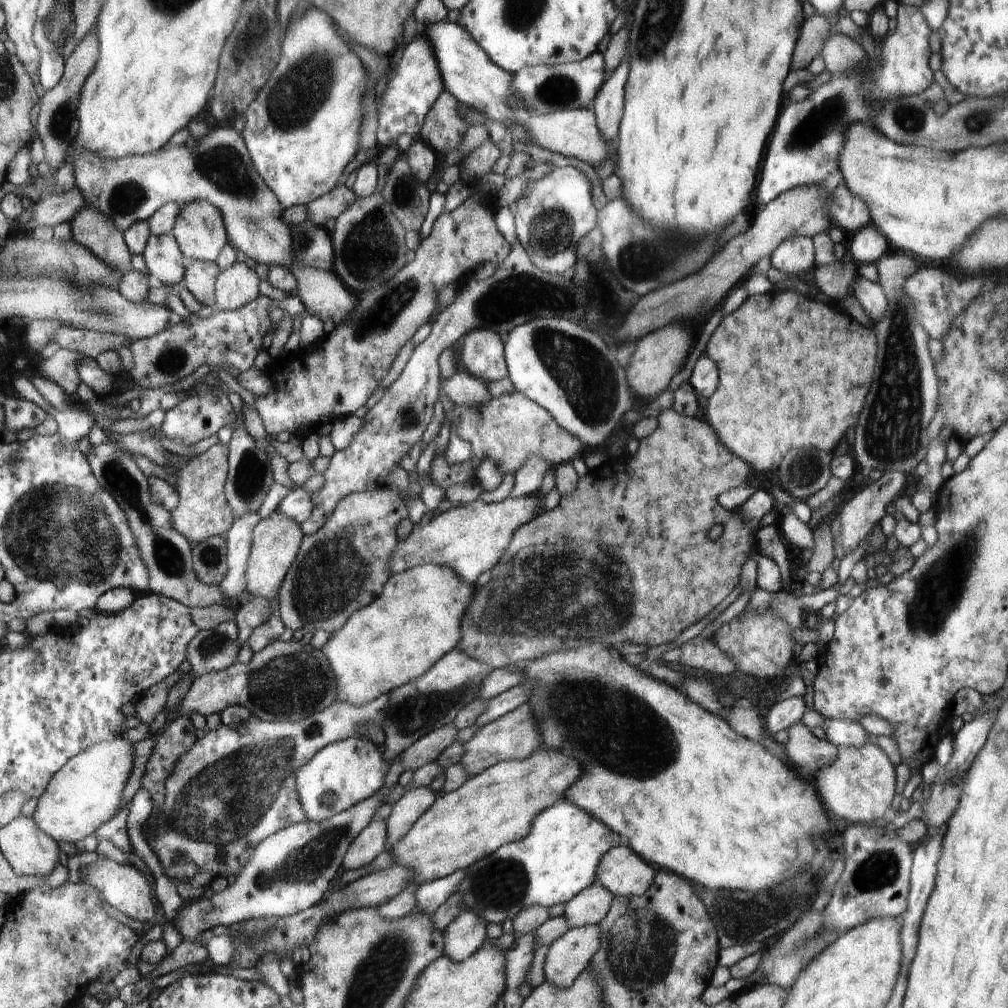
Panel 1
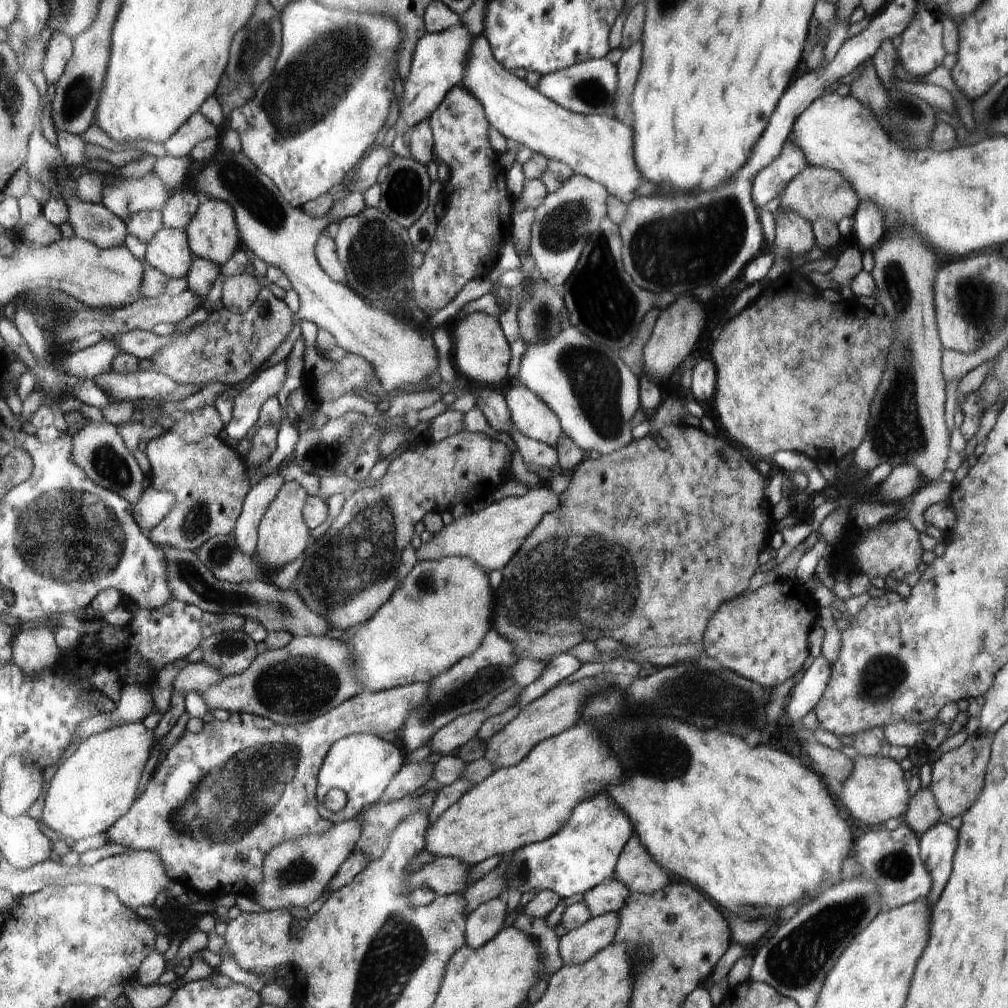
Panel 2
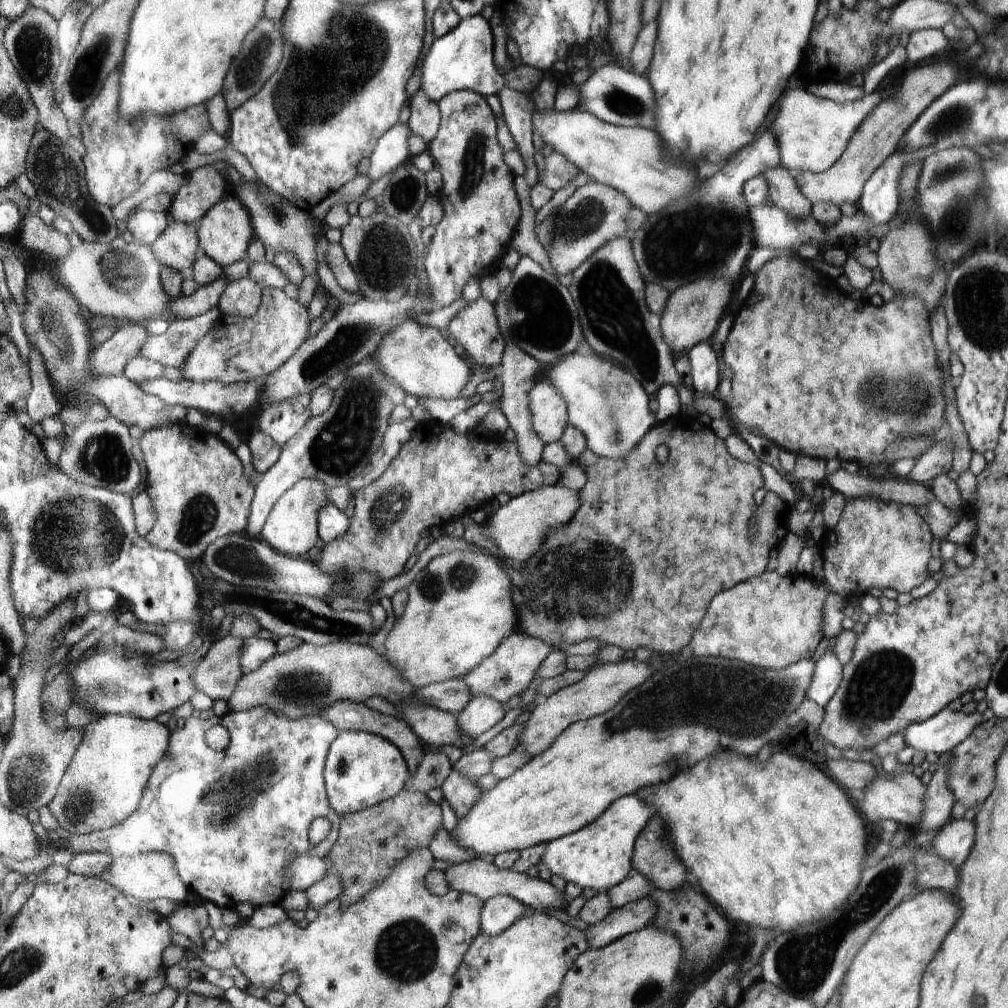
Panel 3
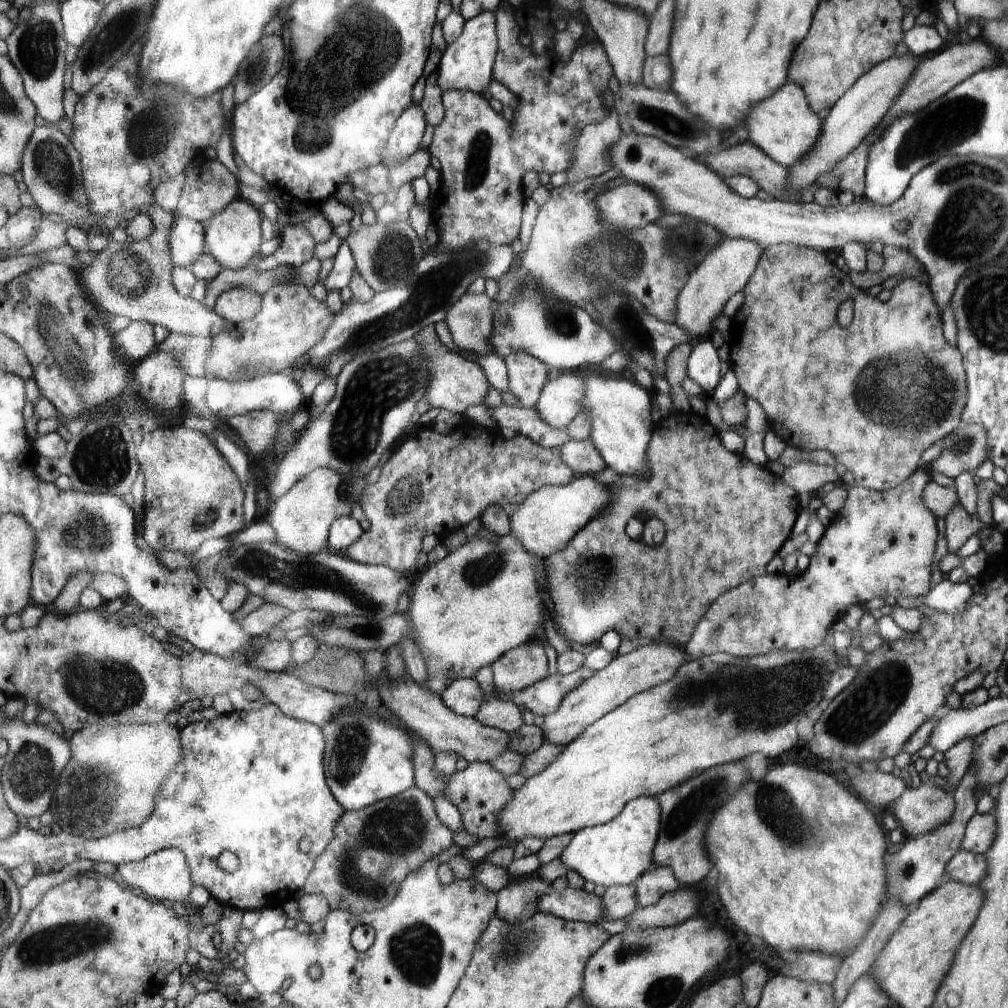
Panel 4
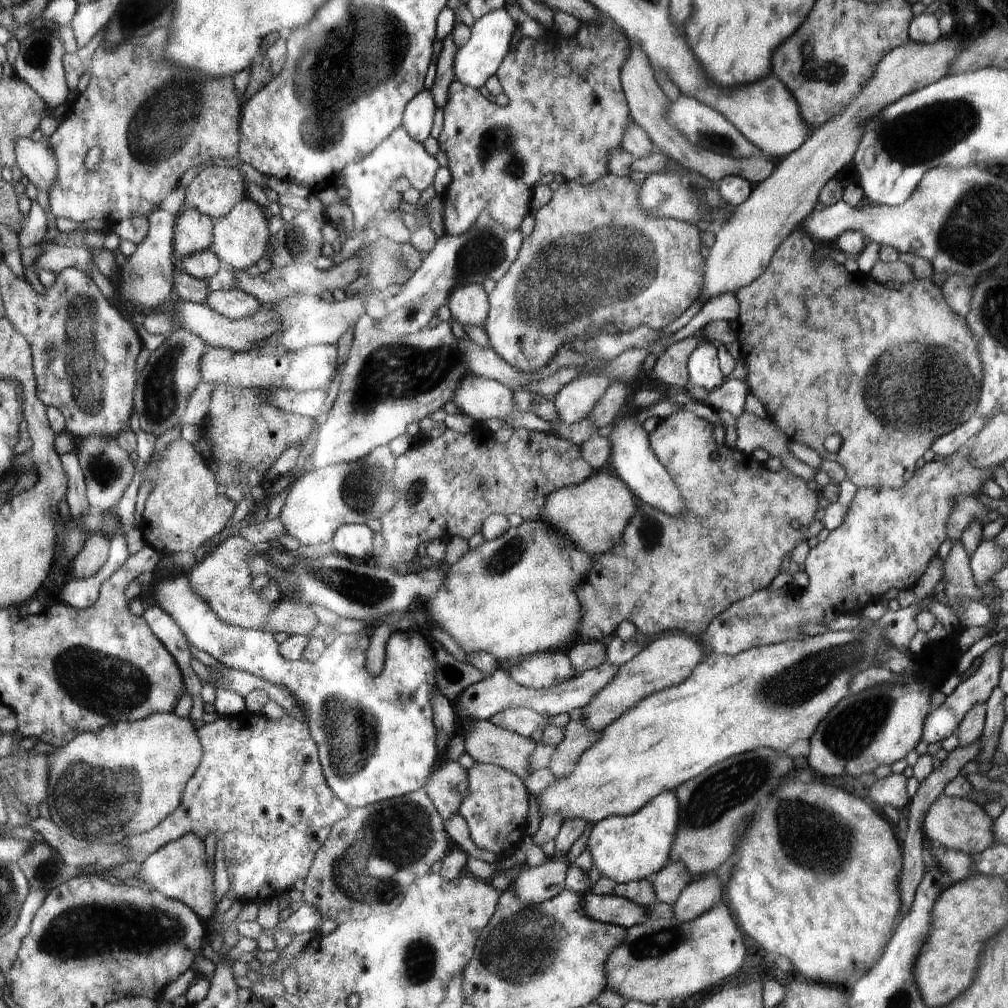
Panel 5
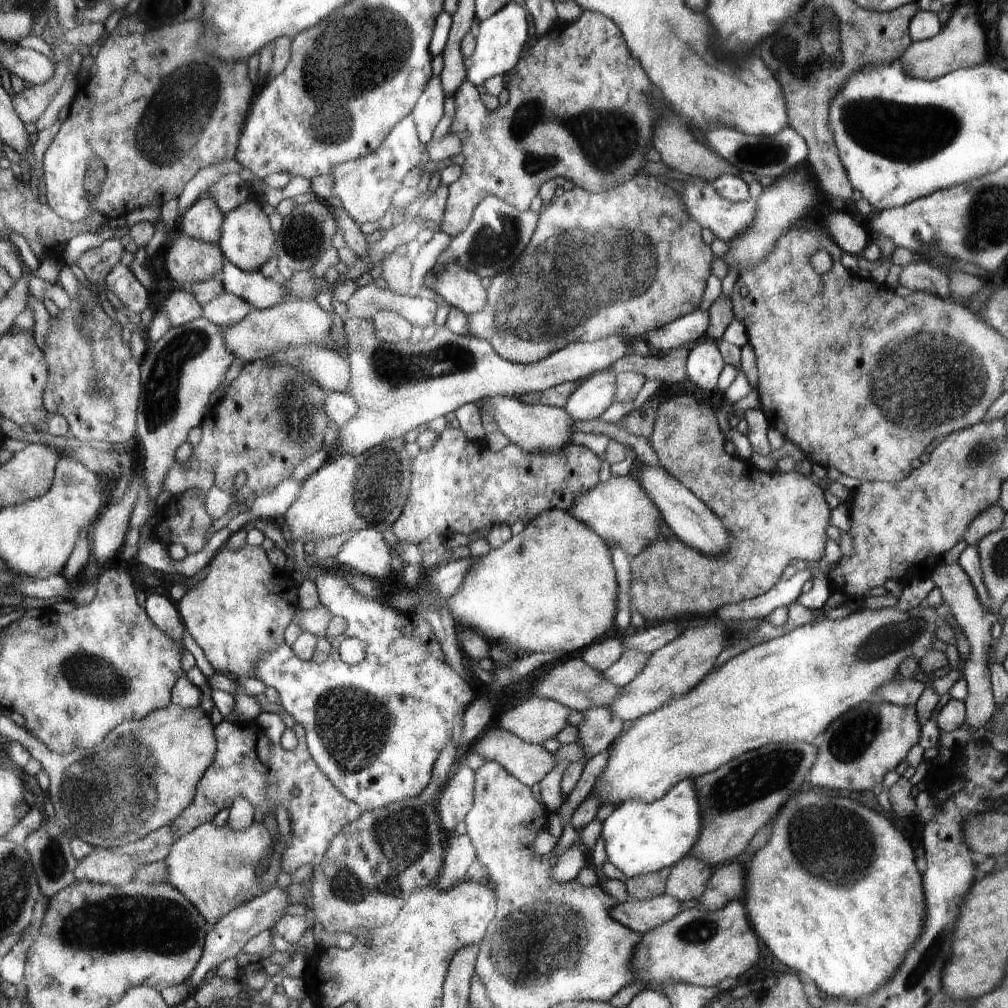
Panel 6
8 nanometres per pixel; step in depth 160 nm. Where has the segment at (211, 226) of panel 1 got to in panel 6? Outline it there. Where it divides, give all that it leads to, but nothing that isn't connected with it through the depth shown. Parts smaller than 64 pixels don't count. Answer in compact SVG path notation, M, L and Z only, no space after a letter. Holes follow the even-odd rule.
M251 199L246 201L227 214L218 246L222 247L226 258L240 270L260 271L260 266L268 262L268 258L272 256L272 246L275 246L268 216L262 212L262 208L256 202Z

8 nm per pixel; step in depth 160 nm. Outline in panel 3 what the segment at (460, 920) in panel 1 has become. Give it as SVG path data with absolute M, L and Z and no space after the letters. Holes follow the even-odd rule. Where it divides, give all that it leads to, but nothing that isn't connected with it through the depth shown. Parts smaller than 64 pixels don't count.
M506 895L484 900L481 913L481 934L498 936L512 926L528 910L522 902Z

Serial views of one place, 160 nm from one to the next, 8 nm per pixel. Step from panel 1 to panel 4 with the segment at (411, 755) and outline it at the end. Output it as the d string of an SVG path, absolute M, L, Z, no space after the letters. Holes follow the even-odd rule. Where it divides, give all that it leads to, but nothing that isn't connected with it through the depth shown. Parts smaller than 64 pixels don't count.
M491 665L478 670L474 679L483 690L483 701L474 718L487 727L494 727L509 734L520 729L524 724L520 707L512 701L506 701L497 696Z

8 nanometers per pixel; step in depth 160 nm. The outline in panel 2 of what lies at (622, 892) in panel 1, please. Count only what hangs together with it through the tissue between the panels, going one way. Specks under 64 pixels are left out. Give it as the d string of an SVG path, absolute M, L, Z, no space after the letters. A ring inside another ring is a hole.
M634 833L622 852L614 878L623 882L630 892L654 894L674 879L659 865Z

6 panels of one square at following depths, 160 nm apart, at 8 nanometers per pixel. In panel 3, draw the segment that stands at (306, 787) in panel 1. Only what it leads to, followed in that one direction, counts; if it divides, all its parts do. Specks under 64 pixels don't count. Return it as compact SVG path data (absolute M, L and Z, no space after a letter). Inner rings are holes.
M356 730L340 731L338 742L334 742L329 750L330 762L325 762L325 786L330 786L330 802L334 802L338 815L345 816L381 804L397 797L406 786L407 762L404 762L401 750L382 736Z

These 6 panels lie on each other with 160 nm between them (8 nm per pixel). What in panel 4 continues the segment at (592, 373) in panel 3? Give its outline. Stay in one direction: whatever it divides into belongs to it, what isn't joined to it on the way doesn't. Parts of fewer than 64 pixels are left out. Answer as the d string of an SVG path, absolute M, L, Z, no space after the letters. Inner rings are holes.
M590 376L585 378L587 382L587 394L585 395L584 410L588 409L593 416L593 425L590 438L598 452L603 456L608 467L615 470L618 475L629 475L630 477L648 477L649 458L647 449L652 440L652 420L650 420L650 398L646 396L644 388L639 384L628 382L624 378L603 378L601 376Z

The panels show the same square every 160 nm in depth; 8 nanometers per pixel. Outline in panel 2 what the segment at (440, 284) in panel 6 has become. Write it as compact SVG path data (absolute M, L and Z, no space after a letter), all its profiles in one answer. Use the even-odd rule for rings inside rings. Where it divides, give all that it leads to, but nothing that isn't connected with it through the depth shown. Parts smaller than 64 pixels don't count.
M484 311L469 313L461 322L456 323L452 341L456 346L456 366L464 372L471 384L474 382L496 384L504 380L510 362L510 346L496 317L492 318Z

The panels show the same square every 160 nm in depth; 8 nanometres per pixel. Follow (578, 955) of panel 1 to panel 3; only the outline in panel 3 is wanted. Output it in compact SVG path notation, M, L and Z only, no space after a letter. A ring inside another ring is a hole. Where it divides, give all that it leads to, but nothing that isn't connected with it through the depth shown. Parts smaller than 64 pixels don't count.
M642 898L613 909L604 920L592 924L584 930L588 936L588 949L598 950L623 938L626 934L648 927L658 912L656 900Z

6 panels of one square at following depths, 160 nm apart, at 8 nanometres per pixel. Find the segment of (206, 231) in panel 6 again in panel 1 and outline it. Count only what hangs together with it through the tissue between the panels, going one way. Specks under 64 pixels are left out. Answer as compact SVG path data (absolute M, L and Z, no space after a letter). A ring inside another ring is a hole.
M151 234L142 254L149 276L165 285L182 285L185 278L182 253L173 234Z

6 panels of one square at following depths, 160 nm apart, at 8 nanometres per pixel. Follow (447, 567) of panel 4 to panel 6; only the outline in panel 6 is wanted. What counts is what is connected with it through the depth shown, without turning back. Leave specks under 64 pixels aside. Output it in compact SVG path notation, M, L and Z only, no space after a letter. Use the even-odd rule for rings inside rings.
M562 509L543 510L540 516L529 522L518 535L511 535L510 540L497 549L491 551L483 557L475 558L477 562L473 566L473 571L463 582L461 590L446 601L452 609L453 616L458 623L466 623L469 627L478 631L488 643L496 644L504 650L508 650L512 657L523 658L530 653L544 652L544 650L560 649L565 656L576 650L582 650L586 646L593 645L596 640L600 640L610 628L613 628L615 614L617 613L617 602L619 586L616 580L616 573L612 564L611 550L604 544L602 537L592 530L586 523L577 519L572 513Z

